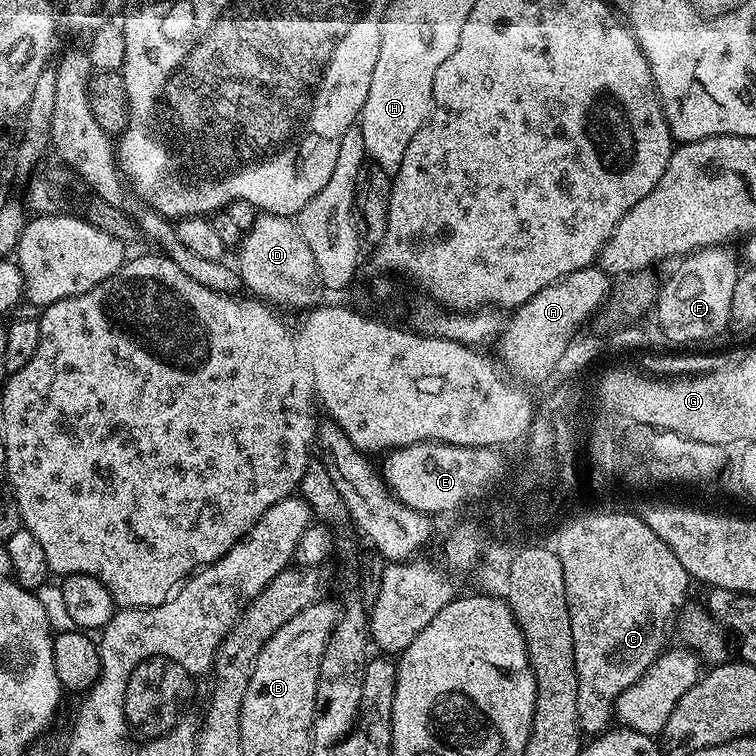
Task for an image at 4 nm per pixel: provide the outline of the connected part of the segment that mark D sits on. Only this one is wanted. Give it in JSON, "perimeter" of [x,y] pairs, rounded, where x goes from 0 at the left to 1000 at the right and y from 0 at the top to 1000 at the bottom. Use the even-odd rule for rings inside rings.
{"perimeter":[[[358,283],[340,284],[321,308],[315,332],[317,374],[324,382],[328,380],[333,385],[329,388],[335,393],[370,410],[411,410],[430,396],[427,392],[431,392],[431,382],[421,362],[421,347],[415,347],[415,336],[410,332],[410,325],[405,325],[405,315],[399,315],[397,298],[390,290]]]}

